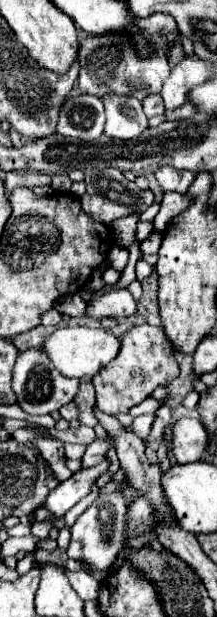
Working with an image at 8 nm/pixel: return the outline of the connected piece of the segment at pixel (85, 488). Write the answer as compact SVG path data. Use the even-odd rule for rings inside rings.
M104 459L102 463L98 463L94 467L74 473L70 479L62 481L54 491L50 491L50 495L46 499L46 507L54 513L54 517L64 517L66 511L70 511L82 497L90 495L92 485L108 469L110 469L110 461Z

